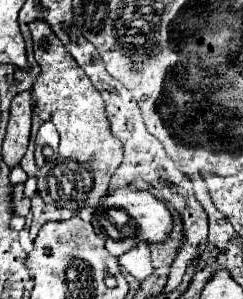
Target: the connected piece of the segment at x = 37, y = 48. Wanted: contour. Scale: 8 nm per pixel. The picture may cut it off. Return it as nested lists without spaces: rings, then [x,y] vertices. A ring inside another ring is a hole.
[[[37,20],[29,28],[33,34],[33,54],[41,72],[31,88],[33,128],[29,148],[19,166],[27,172],[27,176],[37,178],[37,192],[45,204],[67,210],[79,210],[89,206],[95,208],[107,194],[111,174],[121,164],[121,144],[109,130],[109,120],[101,94],[93,88],[91,80],[71,58],[61,40],[51,32],[49,24]],[[47,120],[57,126],[61,142],[55,154],[55,162],[47,162],[43,168],[39,168],[33,158],[35,134],[37,128]]]

